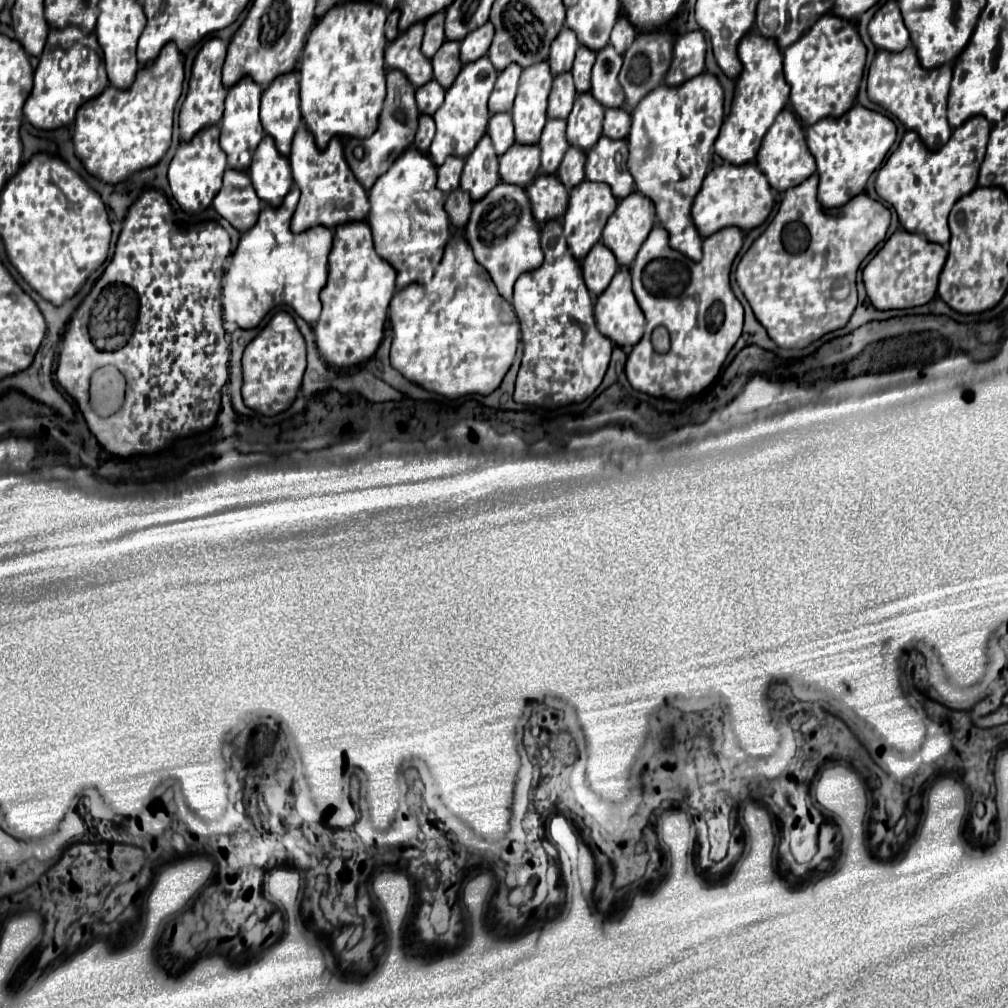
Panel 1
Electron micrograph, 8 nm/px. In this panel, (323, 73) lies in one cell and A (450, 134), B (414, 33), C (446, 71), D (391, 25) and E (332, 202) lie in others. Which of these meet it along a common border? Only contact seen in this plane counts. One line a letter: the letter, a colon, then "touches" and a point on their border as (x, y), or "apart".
A: apart
B: touches (384, 55)
C: apart
D: touches (384, 28)
E: touches (314, 139)

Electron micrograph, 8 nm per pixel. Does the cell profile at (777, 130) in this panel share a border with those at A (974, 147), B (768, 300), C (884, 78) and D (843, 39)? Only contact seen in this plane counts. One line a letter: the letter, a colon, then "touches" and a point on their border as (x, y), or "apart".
A: apart
B: touches (799, 183)
C: apart
D: touches (796, 116)

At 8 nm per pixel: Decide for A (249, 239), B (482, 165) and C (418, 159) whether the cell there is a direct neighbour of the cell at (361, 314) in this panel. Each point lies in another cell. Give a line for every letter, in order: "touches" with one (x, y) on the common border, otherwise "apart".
A: touches (326, 279)
B: apart
C: touches (379, 255)

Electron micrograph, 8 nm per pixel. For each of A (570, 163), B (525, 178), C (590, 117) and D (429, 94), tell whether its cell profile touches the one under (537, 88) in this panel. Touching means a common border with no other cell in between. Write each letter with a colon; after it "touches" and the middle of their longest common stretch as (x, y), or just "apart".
A: apart
B: touches (526, 144)
C: apart
D: apart

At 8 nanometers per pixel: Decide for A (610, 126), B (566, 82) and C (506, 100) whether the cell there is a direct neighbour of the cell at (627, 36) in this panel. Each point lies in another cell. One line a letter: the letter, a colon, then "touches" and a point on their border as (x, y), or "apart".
A: apart
B: apart
C: apart

